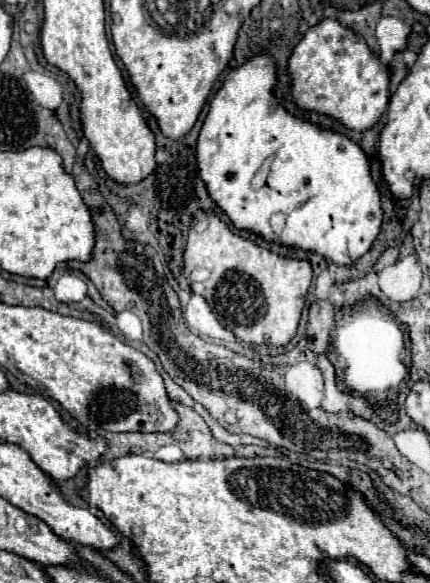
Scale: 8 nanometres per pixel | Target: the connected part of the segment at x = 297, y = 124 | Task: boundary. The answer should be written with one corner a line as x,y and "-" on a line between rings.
260,53
254,55
250,59
246,59
242,65
234,67
228,71
222,87
218,89
218,93
212,97
210,101
210,111
208,117
200,129
198,135
198,147
196,147
196,161
198,161
198,171
202,181
208,187
210,197
216,201
216,205
220,205
226,215
230,217
230,221
238,227
238,229
248,229
258,233
260,237
266,237
270,241
278,241
282,245
290,245
296,249
304,249
304,251
316,251
320,255
324,255
326,259
340,263
340,265
352,265
360,255
364,255
372,241
376,239
378,231
380,231
380,223
382,223
382,203
380,203
380,191
370,175
370,159
366,157
366,153
362,151
360,145
356,145
350,137
346,137
340,131
334,129
322,129
318,123
310,123
306,119
294,117
284,105
281,105
276,97
274,97
274,89
276,89
276,63
272,59
272,55
268,53

